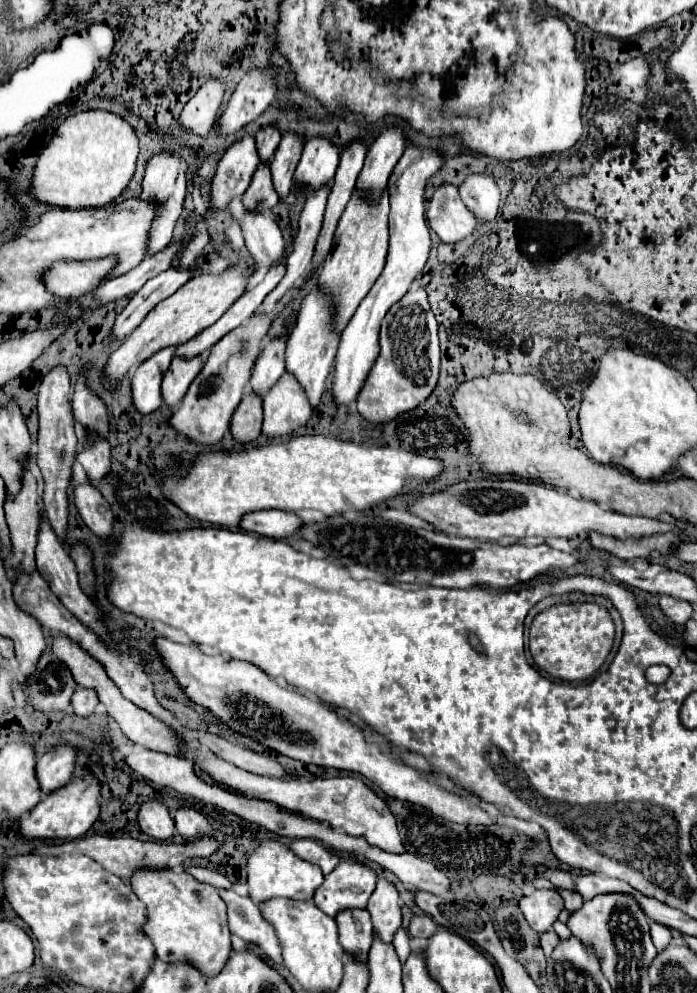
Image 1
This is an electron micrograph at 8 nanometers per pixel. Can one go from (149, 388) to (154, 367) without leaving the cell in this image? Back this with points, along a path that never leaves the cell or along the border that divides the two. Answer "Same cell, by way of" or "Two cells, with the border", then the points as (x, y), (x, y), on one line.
Same cell, by way of (148, 382)

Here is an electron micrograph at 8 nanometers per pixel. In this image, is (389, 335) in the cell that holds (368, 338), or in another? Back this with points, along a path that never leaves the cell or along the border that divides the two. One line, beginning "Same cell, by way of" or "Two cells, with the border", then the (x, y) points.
Two cells, with the border (360, 392), (380, 352), (379, 328), (382, 326), (382, 321), (386, 313), (396, 303), (399, 303), (402, 297), (409, 291)

